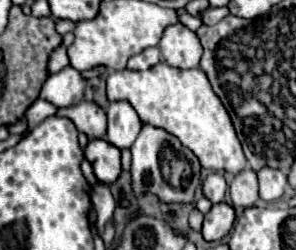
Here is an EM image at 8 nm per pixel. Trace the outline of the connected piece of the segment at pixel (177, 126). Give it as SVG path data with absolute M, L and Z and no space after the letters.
M158 63L146 71L114 71L108 75L108 101L128 101L138 113L140 121L152 127L160 127L180 139L188 147L204 169L240 173L246 169L246 157L238 143L236 131L230 123L230 115L222 101L214 95L206 73L202 69L176 69L166 63Z

